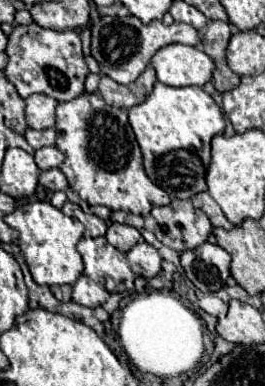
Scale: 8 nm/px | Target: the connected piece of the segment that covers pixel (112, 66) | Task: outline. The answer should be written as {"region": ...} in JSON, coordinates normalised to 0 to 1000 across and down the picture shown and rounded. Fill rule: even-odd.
{"region":[[[385,44],[362,65],[347,65],[347,148],[370,158],[377,184],[430,205],[453,220],[498,215],[566,163],[574,142],[649,111],[687,117],[747,117],[755,96],[732,70],[717,65],[642,65],[626,70],[611,54],[574,54],[566,65],[528,60],[468,60],[438,44]]]}

